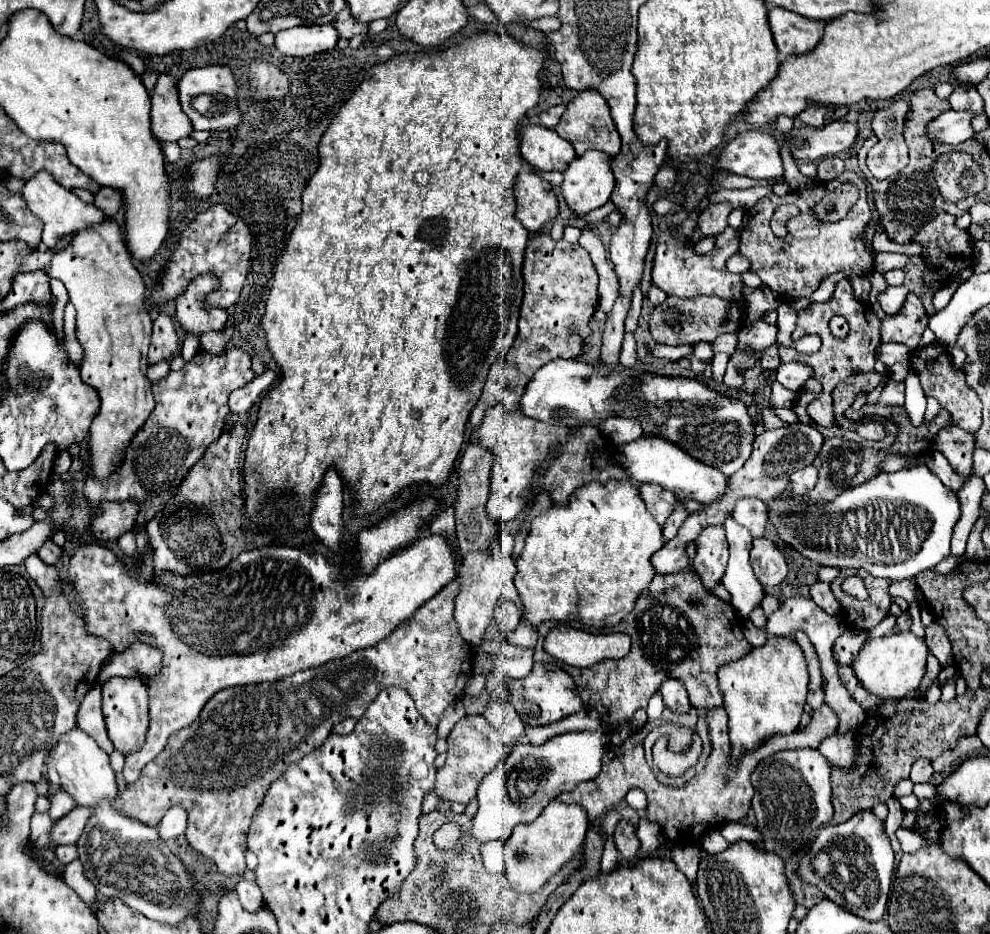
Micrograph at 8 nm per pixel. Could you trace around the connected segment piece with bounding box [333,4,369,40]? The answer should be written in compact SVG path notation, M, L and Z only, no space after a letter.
M349 4L341 10L341 14L337 14L337 18L333 20L333 26L339 32L339 38L343 40L351 40L357 34L369 34L369 24L357 22L349 10Z

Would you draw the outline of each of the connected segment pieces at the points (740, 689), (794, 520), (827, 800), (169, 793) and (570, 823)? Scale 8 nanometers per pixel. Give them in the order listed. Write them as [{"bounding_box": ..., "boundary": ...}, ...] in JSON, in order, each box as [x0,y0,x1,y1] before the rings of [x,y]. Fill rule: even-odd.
[{"bounding_box":[717,636,809,762],"boundary":[[[769,636],[763,646],[751,648],[741,660],[721,666],[717,676],[723,708],[729,714],[731,762],[735,762],[745,750],[757,748],[769,736],[791,734],[799,728],[809,692],[809,672],[803,650],[791,636]]]},{"bounding_box":[769,464,961,582],"boundary":[[[925,464],[911,466],[911,468],[905,468],[905,470],[897,470],[897,472],[893,472],[893,474],[881,472],[881,474],[873,476],[873,478],[869,478],[869,482],[841,492],[841,496],[837,496],[833,502],[825,502],[825,506],[813,506],[813,504],[807,504],[807,502],[797,502],[797,500],[793,500],[793,498],[773,498],[773,502],[769,502],[769,522],[771,522],[771,526],[777,530],[779,540],[785,542],[787,546],[791,546],[795,552],[803,554],[805,558],[809,558],[811,562],[821,564],[821,566],[833,566],[833,568],[839,568],[839,570],[841,570],[841,568],[855,568],[855,570],[863,568],[863,570],[867,570],[871,576],[875,576],[875,578],[887,578],[887,580],[891,580],[891,582],[903,580],[903,578],[913,578],[913,576],[917,576],[919,572],[931,570],[935,564],[939,564],[941,560],[945,560],[945,558],[949,556],[951,532],[953,532],[953,526],[955,526],[955,522],[959,520],[959,516],[961,516],[961,512],[959,512],[959,500],[957,500],[955,492],[951,492],[947,486],[943,486],[943,482],[941,482]],[[865,506],[875,510],[875,512],[873,512],[873,518],[869,516],[869,520],[867,520],[867,522],[869,522],[867,530],[857,530],[857,528],[855,528],[855,530],[849,530],[849,522],[847,522],[847,530],[845,530],[845,514],[847,514],[849,510],[853,510],[853,508],[865,508]]]},{"bounding_box":[751,748,835,858],"boundary":[[[813,748],[781,750],[757,764],[751,774],[751,784],[755,788],[751,808],[757,818],[757,830],[763,834],[765,850],[787,858],[807,844],[821,824],[833,818],[835,808],[831,802],[829,772],[831,766],[827,758]]]},{"bounding_box":[113,578,473,876],"boundary":[[[455,578],[453,582],[449,582],[449,586],[445,586],[445,590],[425,602],[425,606],[421,606],[409,620],[397,626],[397,630],[393,630],[389,638],[371,648],[357,650],[347,658],[327,662],[325,666],[313,670],[297,672],[277,682],[263,682],[217,692],[205,704],[201,716],[191,726],[175,732],[169,738],[165,750],[161,750],[161,754],[143,768],[139,780],[119,792],[119,796],[113,800],[115,806],[125,816],[149,826],[157,826],[171,806],[185,808],[189,816],[189,846],[195,848],[199,854],[211,858],[225,876],[243,876],[243,872],[247,870],[245,836],[251,818],[257,806],[263,802],[269,786],[287,770],[289,764],[319,748],[327,740],[335,724],[339,724],[347,716],[361,718],[367,706],[387,686],[399,686],[407,690],[409,696],[415,700],[421,716],[435,726],[441,720],[443,710],[463,696],[463,686],[471,676],[473,655],[470,655],[470,645],[459,635],[453,617],[457,590],[459,582]]]},{"bounding_box":[505,800,587,892],"boundary":[[[561,800],[549,802],[549,806],[531,824],[519,824],[513,836],[505,844],[507,878],[519,892],[537,892],[573,854],[581,848],[587,832],[587,814],[577,804],[563,804]]]}]

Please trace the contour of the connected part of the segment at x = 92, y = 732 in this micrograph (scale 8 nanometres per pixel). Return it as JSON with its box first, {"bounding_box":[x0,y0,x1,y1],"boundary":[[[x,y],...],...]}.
{"bounding_box":[77,686,115,754],"boundary":[[[93,686],[87,696],[83,698],[83,704],[77,712],[77,726],[87,732],[91,738],[95,738],[95,742],[99,744],[101,750],[105,750],[107,754],[111,754],[115,748],[111,744],[111,740],[107,738],[107,728],[103,722],[103,714],[101,714],[101,686]]]}

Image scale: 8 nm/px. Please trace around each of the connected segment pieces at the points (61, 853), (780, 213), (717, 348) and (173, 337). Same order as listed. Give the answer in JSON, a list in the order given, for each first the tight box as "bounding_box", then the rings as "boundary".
[{"bounding_box":[55,844,77,864],"boundary":[[[75,844],[57,846],[57,848],[55,848],[55,856],[59,858],[61,864],[69,864],[69,862],[77,860],[77,846],[75,846]]]},{"bounding_box":[771,204,799,238],"boundary":[[[785,204],[785,206],[777,208],[773,218],[771,218],[771,230],[773,230],[773,234],[777,238],[785,238],[785,234],[787,234],[787,222],[793,216],[797,216],[797,214],[799,214],[799,208],[793,206],[793,204]]]},{"bounding_box":[713,334,737,354],"boundary":[[[723,334],[719,336],[715,342],[713,342],[713,352],[727,352],[727,354],[733,354],[737,346],[737,334]]]},{"bounding_box":[149,314,179,364],"boundary":[[[159,314],[153,320],[153,338],[149,348],[149,364],[157,364],[161,360],[171,360],[179,348],[179,336],[173,320],[167,314]]]}]

